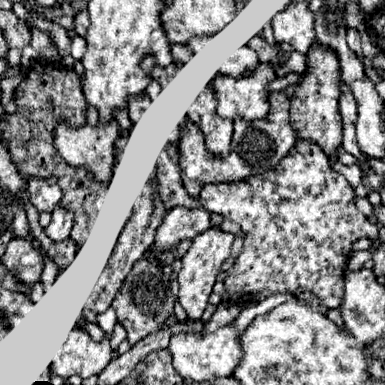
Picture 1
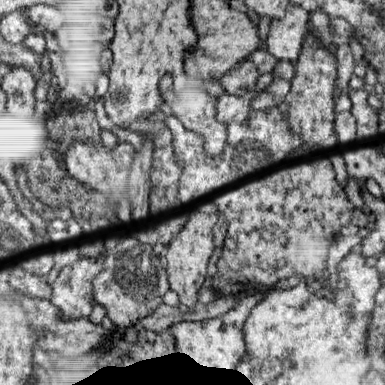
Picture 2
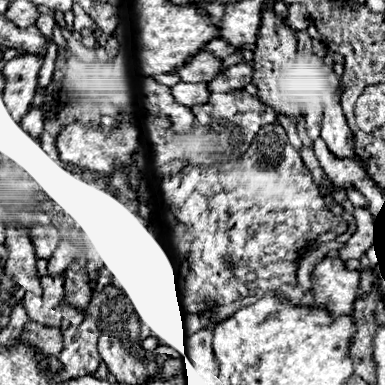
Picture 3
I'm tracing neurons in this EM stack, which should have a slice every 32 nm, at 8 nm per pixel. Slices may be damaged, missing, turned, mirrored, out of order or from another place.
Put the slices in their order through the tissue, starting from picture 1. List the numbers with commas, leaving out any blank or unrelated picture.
1, 2, 3

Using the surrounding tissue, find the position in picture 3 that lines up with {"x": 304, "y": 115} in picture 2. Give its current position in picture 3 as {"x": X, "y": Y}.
{"x": 271, "y": 94}

